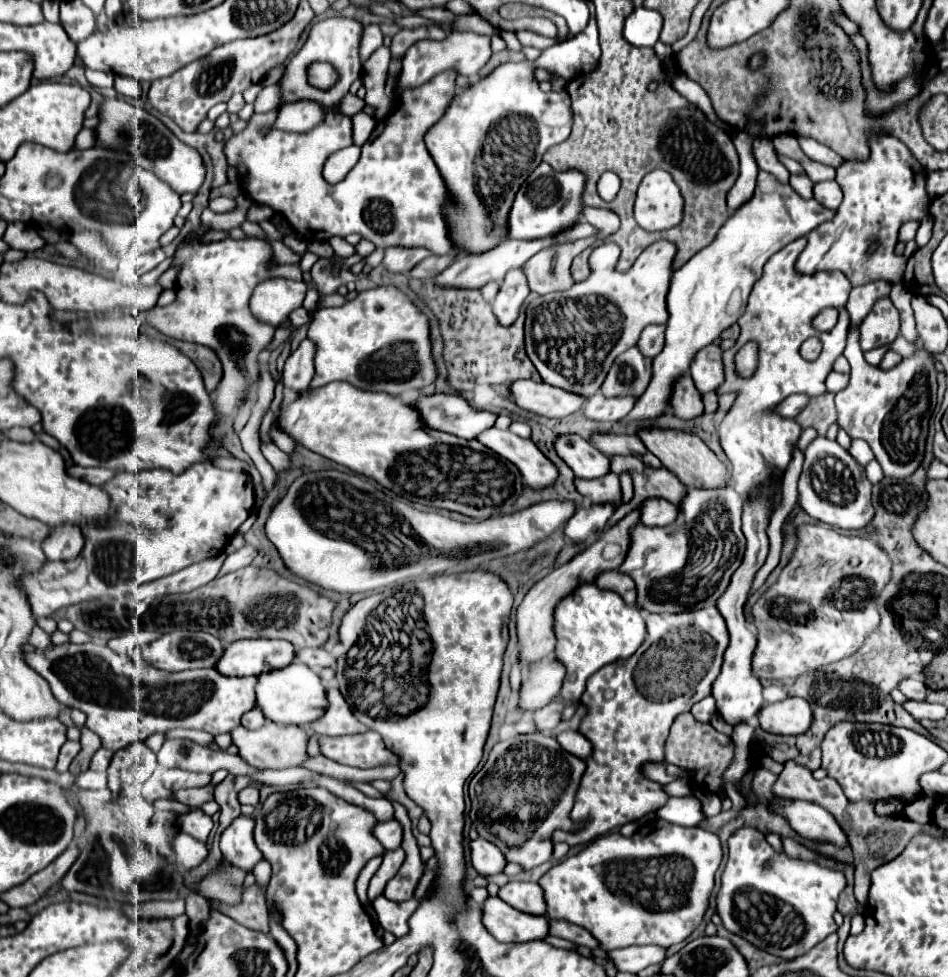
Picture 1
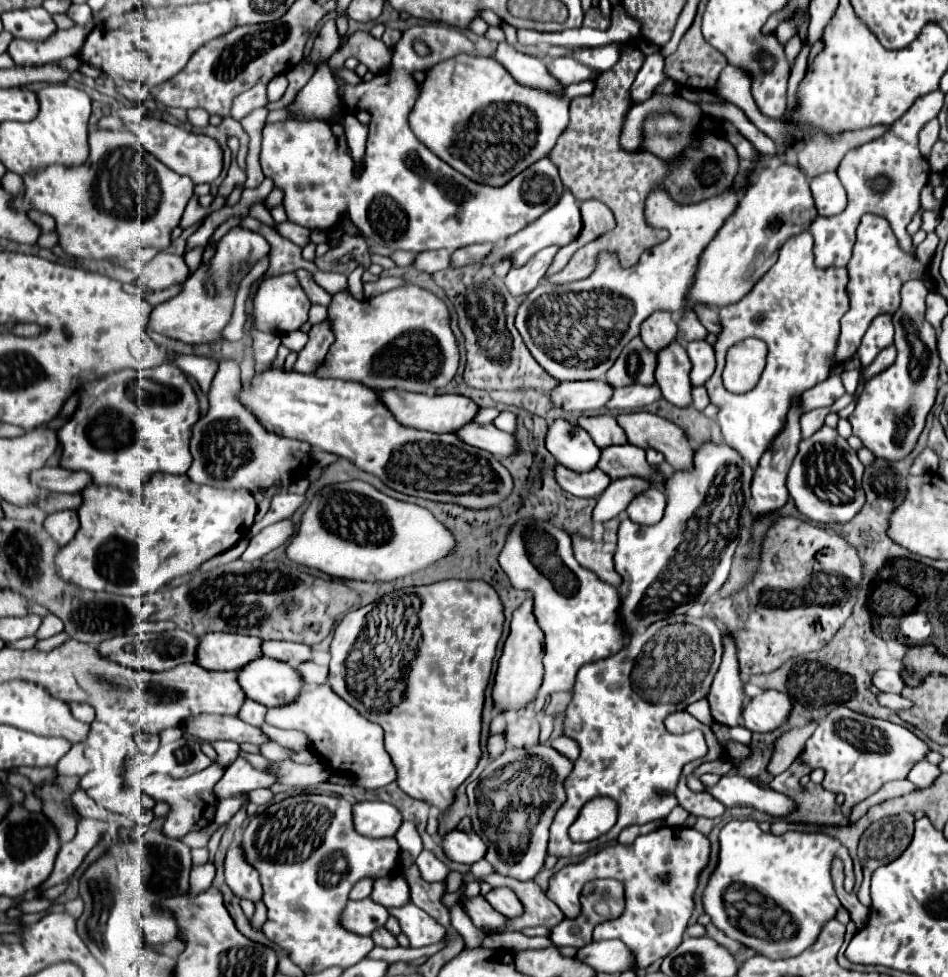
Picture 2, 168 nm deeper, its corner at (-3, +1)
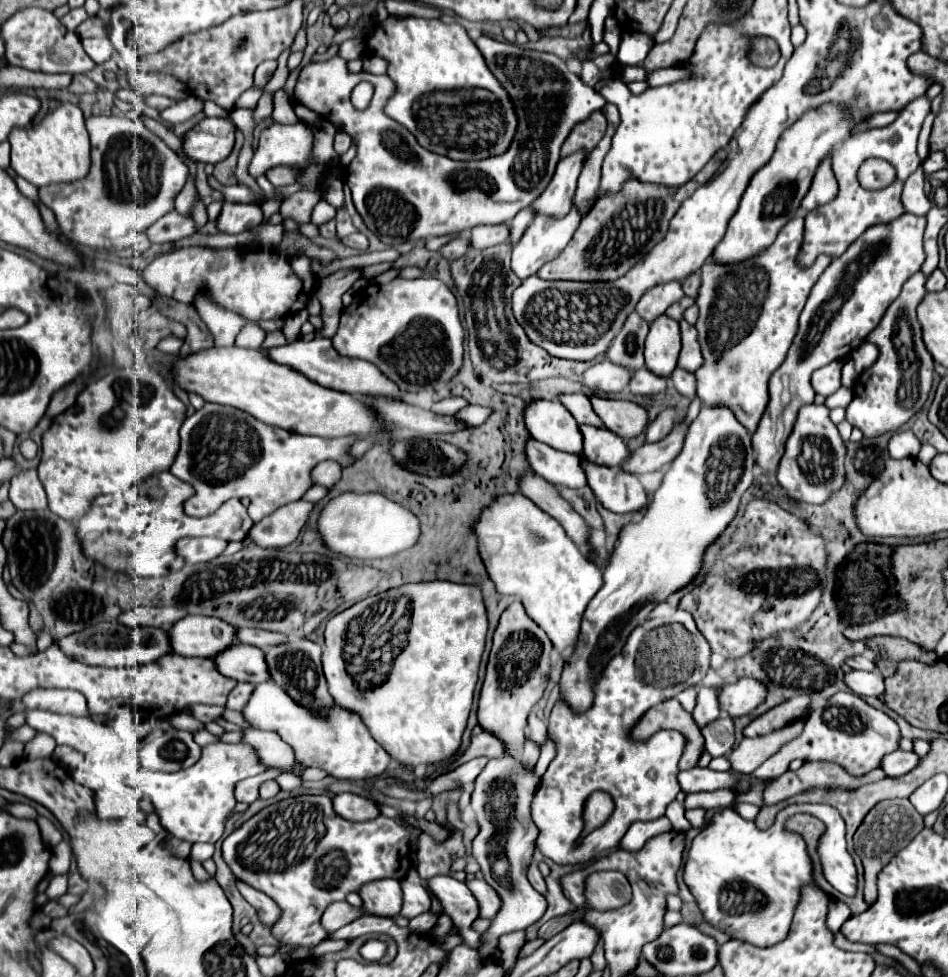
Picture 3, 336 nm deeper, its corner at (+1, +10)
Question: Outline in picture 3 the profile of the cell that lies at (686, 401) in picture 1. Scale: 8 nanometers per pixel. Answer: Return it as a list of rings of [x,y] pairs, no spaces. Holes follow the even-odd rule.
[[[666,314],[656,318],[650,324],[650,332],[646,338],[646,368],[654,374],[670,378],[678,366],[680,354],[680,326],[676,320],[668,318]]]

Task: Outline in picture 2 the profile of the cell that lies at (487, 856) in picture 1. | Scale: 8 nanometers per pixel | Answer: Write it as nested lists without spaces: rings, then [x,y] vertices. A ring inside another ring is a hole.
[[[450,831],[442,837],[442,849],[450,861],[472,865],[484,857],[484,841],[476,833]]]

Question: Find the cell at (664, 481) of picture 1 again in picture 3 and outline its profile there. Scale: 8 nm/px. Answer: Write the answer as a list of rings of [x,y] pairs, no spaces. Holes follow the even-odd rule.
[[[580,426],[584,434],[584,456],[588,462],[598,466],[616,468],[624,458],[628,458],[630,450],[618,434],[608,432],[608,428]]]

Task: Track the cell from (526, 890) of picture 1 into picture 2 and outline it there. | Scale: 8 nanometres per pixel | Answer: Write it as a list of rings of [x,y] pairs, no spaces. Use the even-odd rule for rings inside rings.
[[[496,887],[496,889],[490,889],[490,893],[484,895],[484,899],[498,911],[502,913],[504,917],[512,919],[512,917],[518,917],[520,913],[524,913],[524,907],[520,907],[520,901],[516,899],[516,893],[508,887]]]

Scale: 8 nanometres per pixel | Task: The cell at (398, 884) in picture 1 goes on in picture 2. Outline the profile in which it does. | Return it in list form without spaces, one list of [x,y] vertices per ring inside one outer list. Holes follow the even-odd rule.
[[[390,875],[388,879],[378,879],[370,893],[370,899],[386,909],[404,907],[408,903],[408,883],[402,875]]]

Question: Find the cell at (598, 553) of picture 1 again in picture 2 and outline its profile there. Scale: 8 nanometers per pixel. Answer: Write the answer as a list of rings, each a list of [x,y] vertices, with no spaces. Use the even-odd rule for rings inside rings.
[[[528,597],[512,615],[510,635],[498,659],[498,671],[492,687],[492,699],[494,699],[496,711],[502,711],[502,713],[518,711],[536,699],[536,693],[544,679],[542,657],[544,657],[544,633],[536,623],[536,617],[532,613],[532,599]]]

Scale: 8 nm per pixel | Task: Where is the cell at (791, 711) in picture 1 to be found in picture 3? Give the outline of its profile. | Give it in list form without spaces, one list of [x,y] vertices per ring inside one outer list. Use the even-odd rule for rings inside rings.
[[[742,678],[736,684],[722,686],[718,700],[722,710],[738,718],[754,712],[760,704],[764,704],[766,696],[768,692],[764,690],[762,682],[756,682],[754,678]]]

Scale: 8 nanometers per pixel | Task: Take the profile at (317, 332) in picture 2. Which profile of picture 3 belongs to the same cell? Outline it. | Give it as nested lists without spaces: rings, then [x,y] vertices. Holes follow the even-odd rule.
[[[338,270],[322,280],[318,280],[314,296],[322,304],[322,328],[316,330],[316,334],[322,338],[332,338],[338,330],[340,314],[342,314],[342,294],[352,288],[352,284],[360,278],[360,270]]]

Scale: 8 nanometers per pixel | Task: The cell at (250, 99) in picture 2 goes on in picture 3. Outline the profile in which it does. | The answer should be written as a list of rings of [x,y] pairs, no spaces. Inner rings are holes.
[[[266,60],[266,62],[262,62],[258,68],[256,68],[256,74],[254,74],[254,88],[262,88],[270,78],[272,78],[272,74],[274,74],[274,70],[276,70],[276,60]]]

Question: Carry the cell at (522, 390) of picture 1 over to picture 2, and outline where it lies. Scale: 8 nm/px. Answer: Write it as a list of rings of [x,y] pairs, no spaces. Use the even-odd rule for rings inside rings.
[[[590,379],[590,381],[570,381],[560,383],[552,393],[552,401],[556,405],[564,405],[566,411],[594,411],[602,409],[614,389],[606,379]]]

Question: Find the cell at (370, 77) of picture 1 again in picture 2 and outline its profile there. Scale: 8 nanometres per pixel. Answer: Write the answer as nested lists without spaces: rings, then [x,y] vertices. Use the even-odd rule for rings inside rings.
[[[366,31],[352,33],[348,41],[329,60],[329,67],[336,83],[344,83],[342,79],[338,79],[334,71],[343,66],[348,57],[356,57],[360,63],[368,67],[368,71],[376,75],[376,73],[384,73],[390,67],[392,51],[382,43],[382,39],[376,39]]]

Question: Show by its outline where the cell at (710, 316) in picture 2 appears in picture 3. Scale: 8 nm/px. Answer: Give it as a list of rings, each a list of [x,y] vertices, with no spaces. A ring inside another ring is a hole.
[[[692,274],[692,276],[688,276],[686,280],[684,280],[684,294],[686,296],[690,296],[690,298],[696,298],[696,294],[698,294],[698,288],[700,288],[700,276],[698,274]]]

